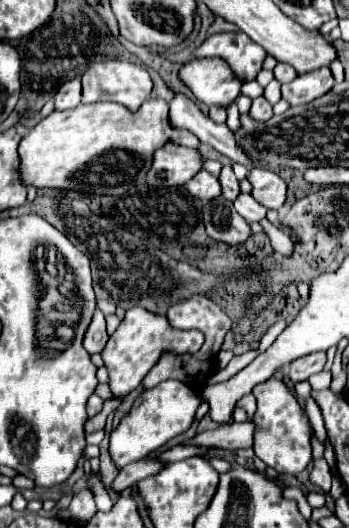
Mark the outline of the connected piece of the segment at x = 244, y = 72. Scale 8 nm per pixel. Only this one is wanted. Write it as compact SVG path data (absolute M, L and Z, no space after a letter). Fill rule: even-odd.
M229 31L209 35L203 45L193 51L193 57L221 57L227 61L239 81L247 83L253 81L261 71L267 53L247 35Z

